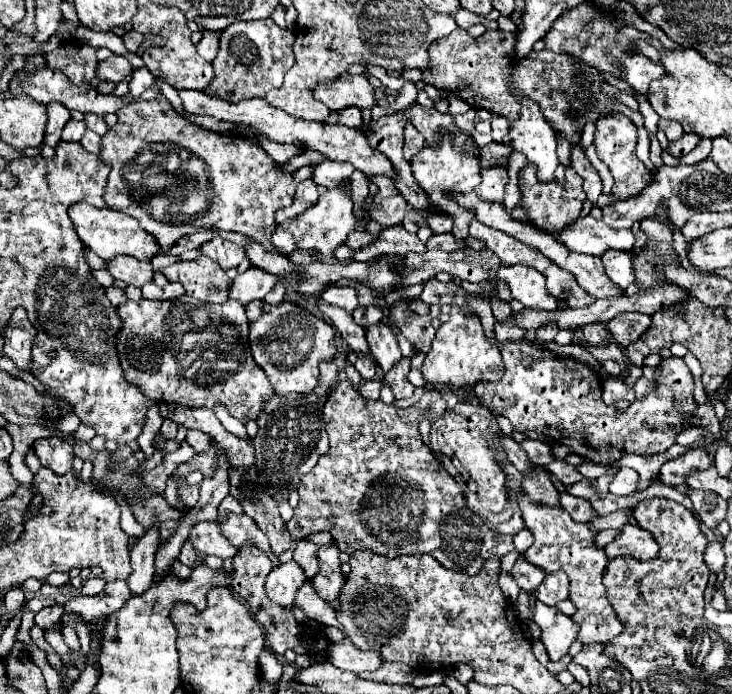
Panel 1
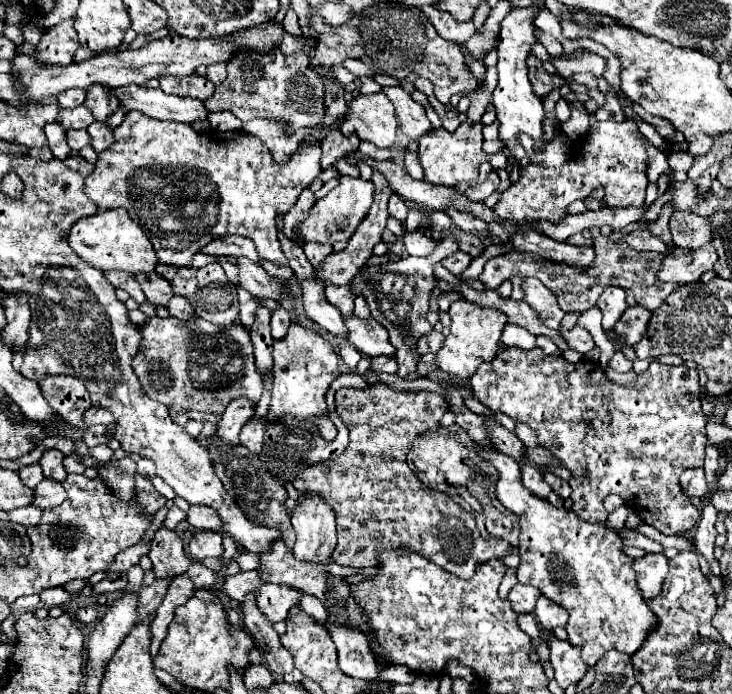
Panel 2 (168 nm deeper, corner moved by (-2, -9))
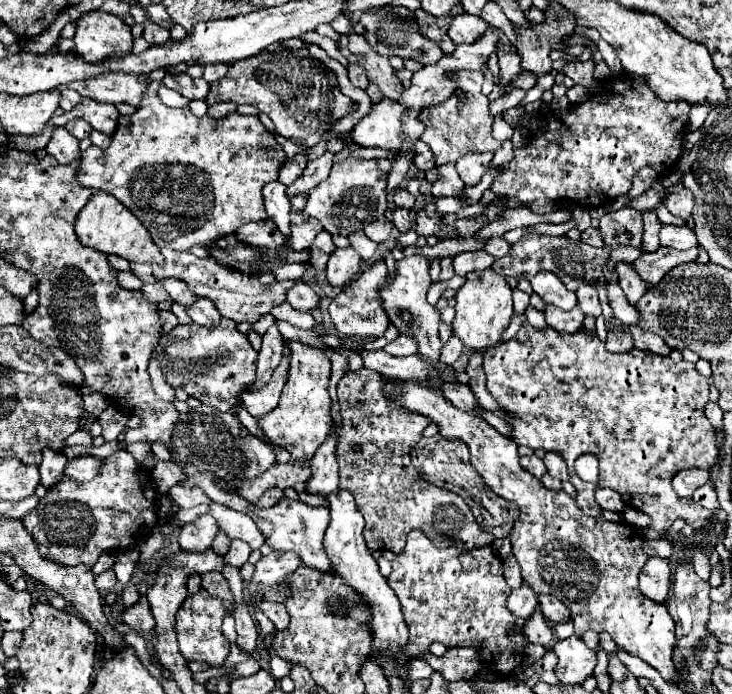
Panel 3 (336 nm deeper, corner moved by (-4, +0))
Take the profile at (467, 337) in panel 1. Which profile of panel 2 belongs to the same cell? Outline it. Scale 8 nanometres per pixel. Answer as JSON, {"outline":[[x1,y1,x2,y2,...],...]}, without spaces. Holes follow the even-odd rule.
{"outline":[[454,301,450,305,450,335,444,339,442,349,436,353,436,365,440,371,460,377,460,379,470,379,480,363,492,363,492,359,498,355,500,349,500,335,506,325,506,315,498,309,486,309,478,307,470,301]]}

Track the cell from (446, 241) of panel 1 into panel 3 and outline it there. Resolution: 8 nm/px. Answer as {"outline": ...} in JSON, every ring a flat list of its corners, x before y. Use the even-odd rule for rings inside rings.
{"outline":[[394,208,394,212,392,212,392,224,396,226,398,232,408,232,408,228,410,228,410,210,406,210,406,208]]}

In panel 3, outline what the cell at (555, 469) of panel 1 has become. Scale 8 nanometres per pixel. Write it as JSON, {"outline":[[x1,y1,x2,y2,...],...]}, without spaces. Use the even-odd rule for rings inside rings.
{"outline":[[546,452,544,456,544,464,550,476,558,478,558,480,568,480,568,470,566,470,566,462,562,456,554,454,554,452]]}

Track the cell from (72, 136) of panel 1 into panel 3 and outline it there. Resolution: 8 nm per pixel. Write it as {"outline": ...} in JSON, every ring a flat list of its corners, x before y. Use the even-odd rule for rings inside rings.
{"outline":[[76,118,76,120,72,120,72,122,68,122,68,132,72,134,72,136,76,136,78,140,82,140,82,138,88,138,90,136,90,132,92,132,92,126,90,124,86,124,86,120,82,120,82,118]]}

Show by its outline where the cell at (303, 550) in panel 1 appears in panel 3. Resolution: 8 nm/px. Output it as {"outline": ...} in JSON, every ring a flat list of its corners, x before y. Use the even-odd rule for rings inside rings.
{"outline":[[332,426,330,438,316,450,312,458,312,476,308,482,308,490,314,494,328,496,338,490,338,462,336,462,336,428]]}

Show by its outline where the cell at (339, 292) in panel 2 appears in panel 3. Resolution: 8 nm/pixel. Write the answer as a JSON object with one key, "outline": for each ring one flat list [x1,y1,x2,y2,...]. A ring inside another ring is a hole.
{"outline":[[336,248,330,254,326,276,330,286,342,290,348,282,352,282,360,268,360,254,354,248]]}

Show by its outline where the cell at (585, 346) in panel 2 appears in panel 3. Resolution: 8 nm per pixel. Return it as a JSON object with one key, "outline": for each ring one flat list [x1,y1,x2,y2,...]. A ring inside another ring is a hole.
{"outline":[[546,306,544,308,544,316,546,316,546,324,548,326,552,326,558,332,568,332,568,334,576,332,582,326,582,322,584,322,584,312,578,306,574,306,568,312,566,310,558,310,556,306]]}

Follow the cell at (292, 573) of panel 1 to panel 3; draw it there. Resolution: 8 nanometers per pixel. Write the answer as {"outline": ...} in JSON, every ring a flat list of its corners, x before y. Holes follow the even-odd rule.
{"outline":[[260,602,260,610,268,616,268,620,274,624,278,632,286,630,288,626,288,614,280,602]]}

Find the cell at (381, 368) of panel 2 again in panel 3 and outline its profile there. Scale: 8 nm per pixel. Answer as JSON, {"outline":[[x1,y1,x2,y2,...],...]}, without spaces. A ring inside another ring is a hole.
{"outline":[[400,334,394,342,390,342,384,348,388,354,392,356,408,356,408,354,418,354,418,346,414,346,412,338,406,338,404,334]]}

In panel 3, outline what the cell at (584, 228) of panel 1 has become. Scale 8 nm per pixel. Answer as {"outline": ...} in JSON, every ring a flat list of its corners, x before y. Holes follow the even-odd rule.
{"outline":[[662,226,660,244,676,250,688,250,698,244,694,238,694,230,690,226]]}

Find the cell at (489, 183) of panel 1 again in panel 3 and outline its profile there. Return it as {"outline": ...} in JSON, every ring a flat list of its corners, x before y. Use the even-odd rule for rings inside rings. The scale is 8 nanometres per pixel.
{"outline":[[492,152,486,154,466,154,456,162,456,170,466,186,476,186,480,178,486,174,488,164,492,160]]}

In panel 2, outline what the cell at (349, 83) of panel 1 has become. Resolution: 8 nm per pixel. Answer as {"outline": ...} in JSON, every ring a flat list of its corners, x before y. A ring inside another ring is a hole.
{"outline":[[384,93,358,95,350,101,348,113,340,119,340,129,346,135,354,131,362,141,370,141,378,147,390,147,396,139,398,119]]}

